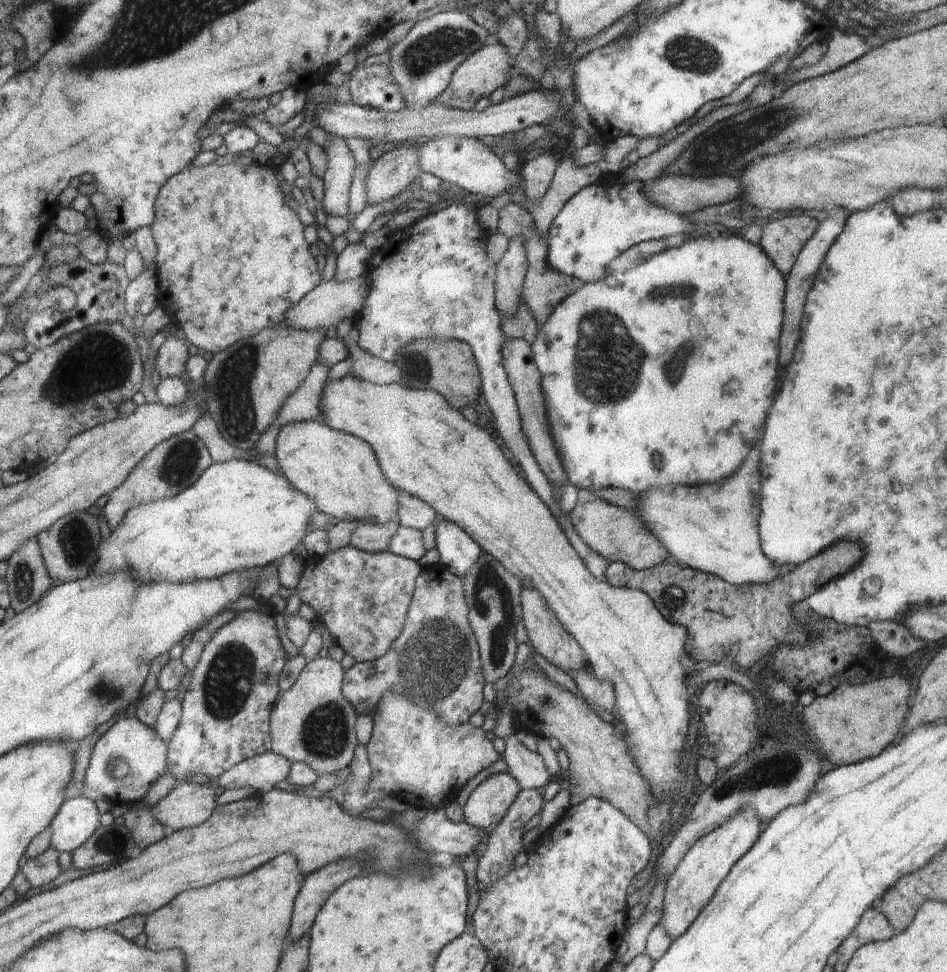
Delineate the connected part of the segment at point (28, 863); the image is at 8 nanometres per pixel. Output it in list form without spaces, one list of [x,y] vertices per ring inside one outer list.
[[[52,845],[42,856],[25,859],[21,871],[28,876],[34,887],[46,886],[54,882],[58,876],[62,876],[65,868],[62,866],[61,856],[62,853]]]

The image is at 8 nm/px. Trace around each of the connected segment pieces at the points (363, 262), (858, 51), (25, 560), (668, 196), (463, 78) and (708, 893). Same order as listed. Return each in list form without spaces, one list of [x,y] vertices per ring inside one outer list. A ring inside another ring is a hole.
[[[362,242],[348,243],[342,253],[337,256],[337,267],[333,279],[346,282],[367,273],[373,264],[371,253],[372,250],[366,248]]]
[[[838,28],[828,34],[828,51],[812,66],[804,66],[802,70],[794,70],[788,74],[788,86],[804,79],[810,79],[828,72],[834,72],[853,60],[864,56],[871,47],[866,38],[856,33],[842,33]]]
[[[38,539],[30,540],[20,552],[9,560],[8,582],[11,592],[11,606],[17,613],[38,604],[54,586],[53,576],[42,556]]]
[[[662,175],[654,184],[646,185],[646,188],[648,188],[646,194],[650,194],[654,204],[680,215],[698,212],[709,206],[726,204],[726,202],[736,200],[736,198],[742,196],[742,186],[738,182],[738,177],[731,176],[689,177]]]
[[[502,44],[484,45],[477,50],[474,55],[470,55],[452,75],[451,83],[446,91],[436,98],[436,105],[448,106],[448,108],[458,108],[460,110],[472,110],[476,102],[482,97],[489,97],[494,90],[504,87],[504,84],[511,78],[509,73],[514,64],[512,58]]]
[[[752,808],[740,810],[723,826],[703,835],[703,838],[687,852],[684,860],[680,860],[680,864],[666,881],[662,899],[663,915],[659,922],[672,938],[676,939],[690,930],[691,924],[699,918],[704,907],[714,898],[715,892],[722,886],[723,880],[727,878],[735,864],[750,851],[750,848],[755,846],[754,842],[758,842],[756,838],[760,832],[758,830],[760,822],[762,820],[756,816]]]

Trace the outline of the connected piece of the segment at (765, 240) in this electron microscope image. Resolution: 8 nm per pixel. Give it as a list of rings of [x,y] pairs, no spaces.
[[[804,214],[784,216],[762,226],[762,240],[759,245],[779,267],[779,271],[788,276],[800,251],[818,230],[815,218]]]

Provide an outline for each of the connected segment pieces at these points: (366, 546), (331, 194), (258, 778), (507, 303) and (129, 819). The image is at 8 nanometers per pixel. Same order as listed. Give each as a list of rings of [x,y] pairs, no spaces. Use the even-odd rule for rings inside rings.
[[[398,519],[390,520],[388,524],[360,523],[352,532],[350,545],[373,553],[388,551],[390,538],[394,536],[398,525]]]
[[[330,135],[325,143],[327,167],[321,177],[324,182],[322,208],[327,216],[349,216],[348,200],[355,170],[354,157],[345,139]]]
[[[264,752],[262,756],[252,756],[243,763],[226,772],[220,782],[222,789],[239,789],[256,787],[264,789],[286,780],[291,762],[285,756],[272,752]]]
[[[509,238],[508,249],[502,260],[496,263],[496,308],[508,318],[518,311],[522,300],[522,286],[528,270],[528,259],[524,252],[524,238]]]
[[[145,801],[131,804],[124,818],[125,824],[135,836],[136,844],[144,851],[169,835],[168,827],[154,816],[153,808]]]

